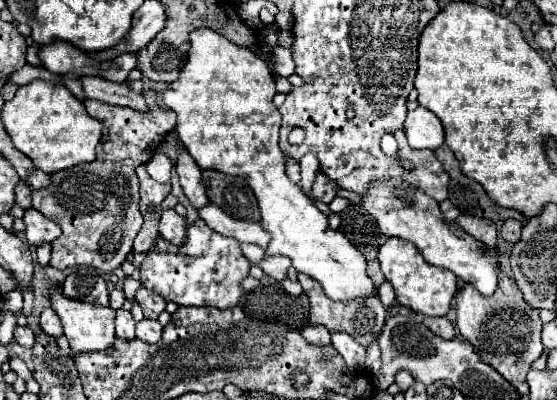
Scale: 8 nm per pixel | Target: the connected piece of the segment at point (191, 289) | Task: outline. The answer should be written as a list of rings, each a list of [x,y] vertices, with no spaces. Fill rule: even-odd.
[[[198,219],[186,227],[184,245],[170,245],[166,239],[158,239],[156,249],[168,251],[150,251],[144,259],[140,267],[140,281],[146,289],[178,305],[212,305],[218,309],[238,305],[240,297],[244,295],[242,281],[250,271],[250,261],[240,251],[238,241],[214,233],[202,219]]]

